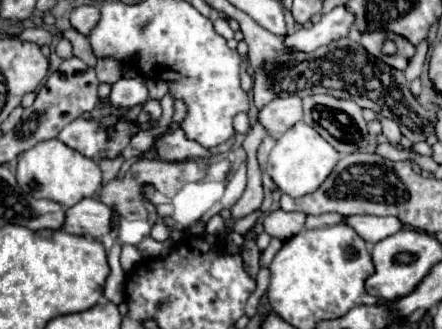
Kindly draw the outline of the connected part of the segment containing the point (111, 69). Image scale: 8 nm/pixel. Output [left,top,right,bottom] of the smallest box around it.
[96,57,122,83]

